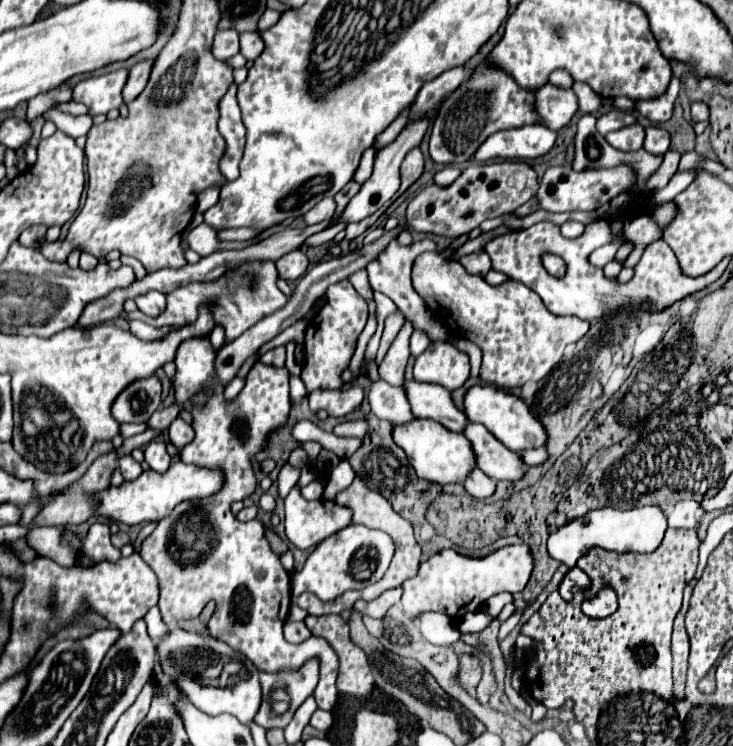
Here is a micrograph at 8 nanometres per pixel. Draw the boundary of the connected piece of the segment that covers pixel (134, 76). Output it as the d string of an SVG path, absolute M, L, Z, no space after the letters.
M144 60L144 62L138 62L136 66L132 66L128 82L124 86L124 102L126 104L140 96L140 92L144 90L144 86L146 86L146 82L150 78L152 66L154 66L154 60Z

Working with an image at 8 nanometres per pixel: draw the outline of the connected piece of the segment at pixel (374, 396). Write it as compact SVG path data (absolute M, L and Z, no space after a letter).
M376 380L368 386L366 394L368 394L366 400L370 402L372 414L376 414L378 418L384 418L392 424L406 424L414 420L408 398L402 388L390 386L384 380Z

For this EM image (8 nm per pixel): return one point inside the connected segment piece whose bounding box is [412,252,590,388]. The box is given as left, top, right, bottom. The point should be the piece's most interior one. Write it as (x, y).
(520, 340)

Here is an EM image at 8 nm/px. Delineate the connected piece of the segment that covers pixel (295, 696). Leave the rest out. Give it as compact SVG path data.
M318 668L278 670L276 674L260 672L262 706L256 722L262 728L284 728L296 708L314 692L318 684Z

